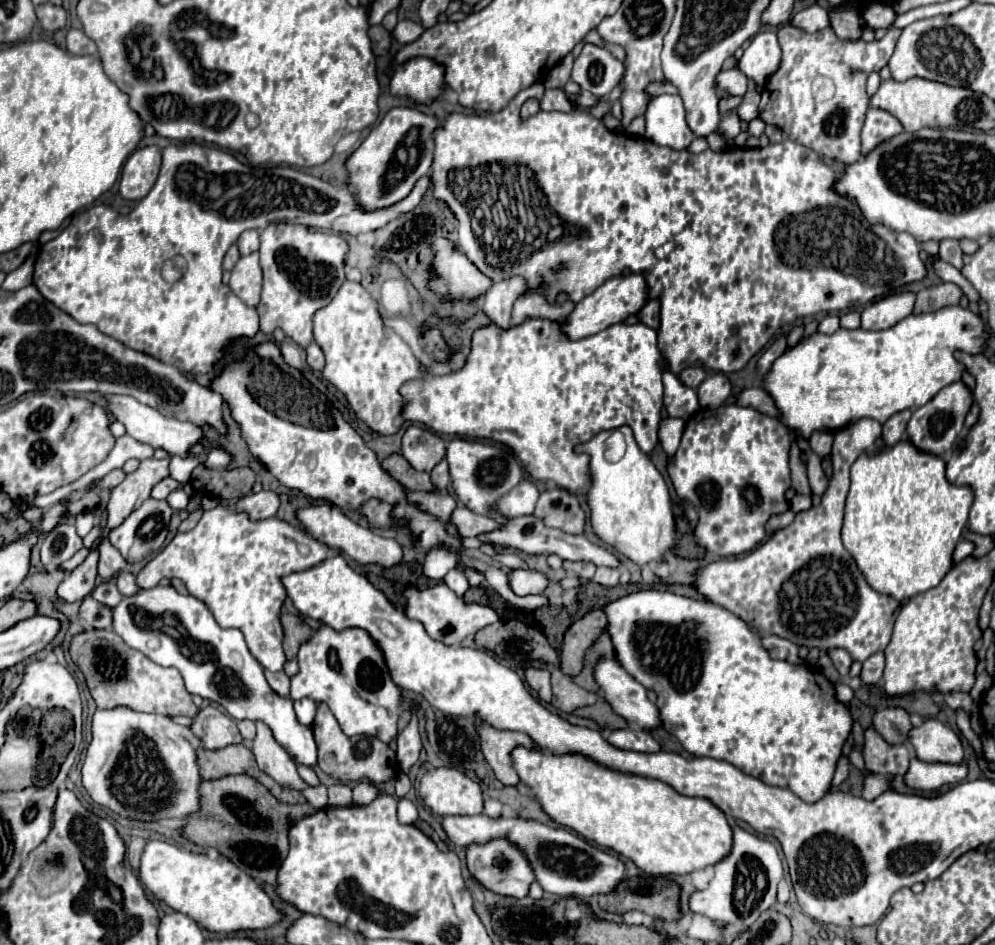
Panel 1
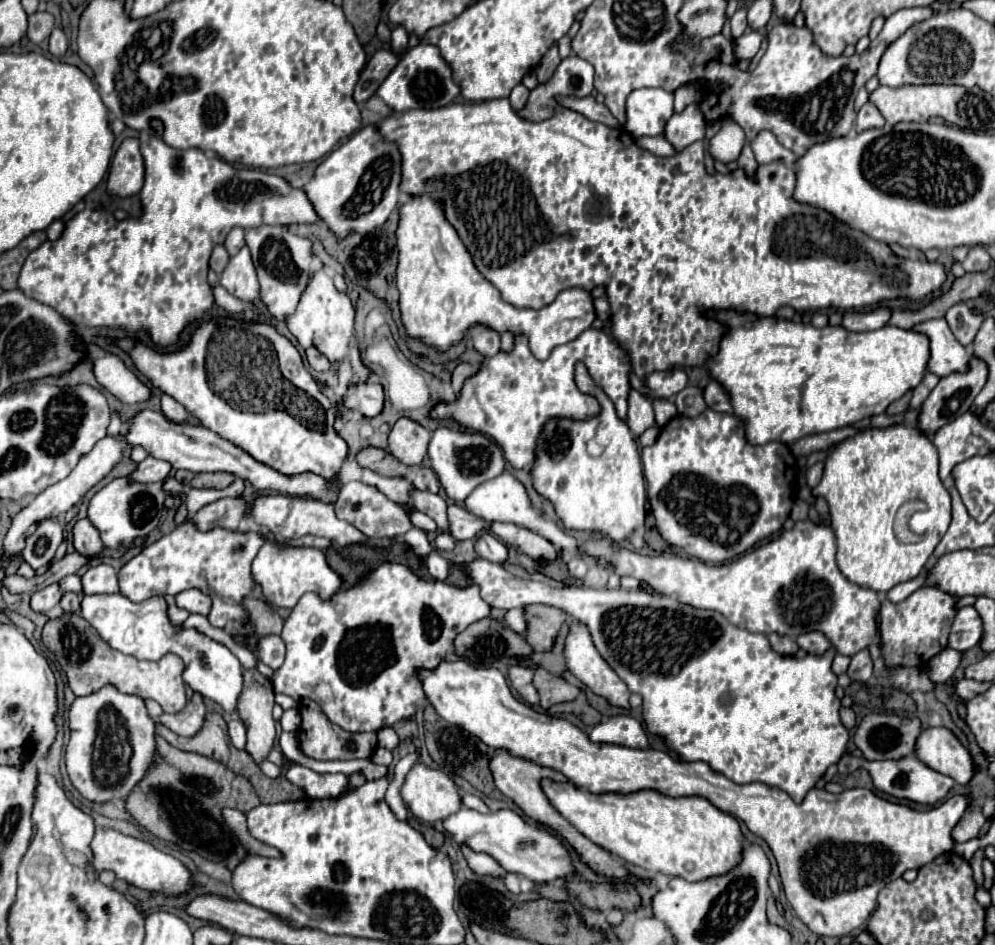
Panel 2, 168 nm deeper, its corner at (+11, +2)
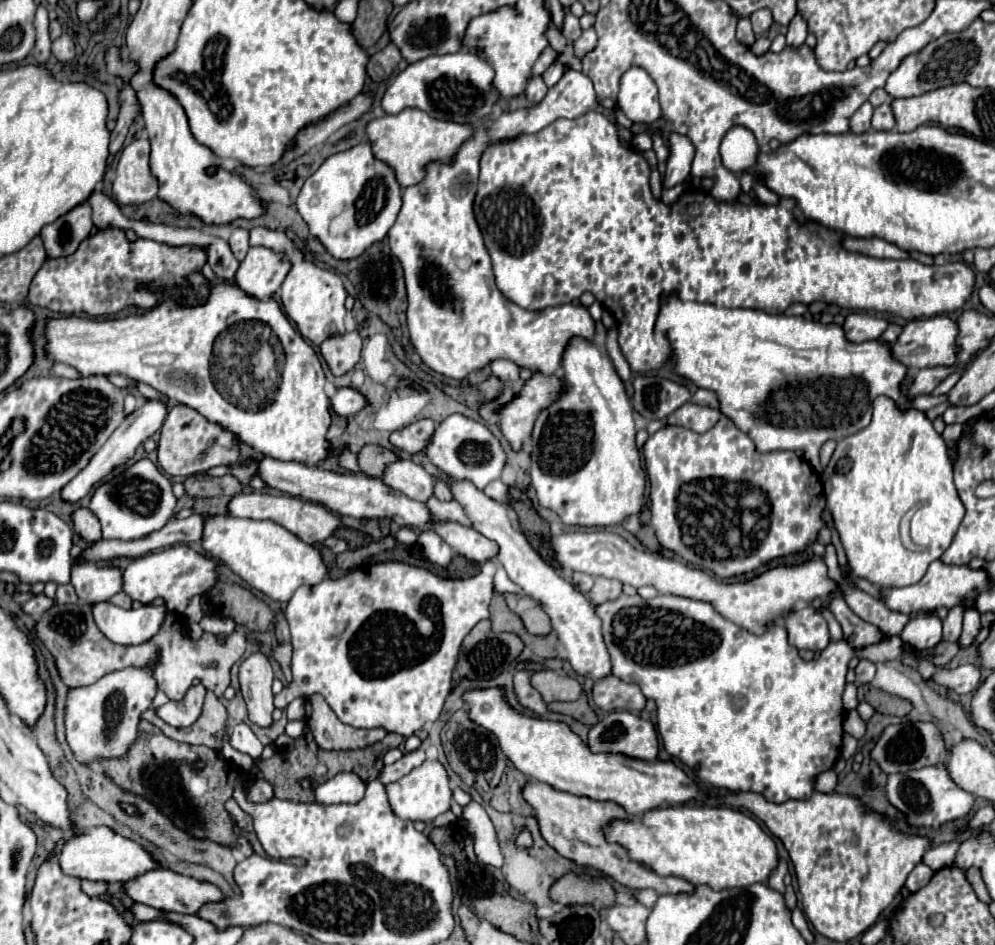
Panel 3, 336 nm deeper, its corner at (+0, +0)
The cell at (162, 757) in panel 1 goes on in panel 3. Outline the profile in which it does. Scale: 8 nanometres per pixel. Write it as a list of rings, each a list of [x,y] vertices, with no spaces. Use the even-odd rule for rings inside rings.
[[[126,666],[122,670],[114,670],[106,676],[102,676],[98,682],[90,686],[80,686],[80,688],[70,688],[66,696],[66,706],[64,706],[64,722],[66,722],[66,740],[76,754],[76,758],[84,764],[90,764],[96,760],[96,756],[122,756],[124,748],[136,740],[136,724],[140,722],[140,716],[144,710],[152,706],[152,698],[158,692],[156,678],[152,674],[154,666]]]

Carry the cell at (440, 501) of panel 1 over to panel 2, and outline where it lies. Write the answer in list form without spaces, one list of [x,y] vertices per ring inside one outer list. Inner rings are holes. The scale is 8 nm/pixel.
[[[365,470],[361,482],[377,486],[393,502],[409,502],[411,500],[411,492],[415,490],[413,484],[409,480],[405,480],[405,478],[385,478],[385,476],[381,476],[381,474],[373,472],[373,470]]]

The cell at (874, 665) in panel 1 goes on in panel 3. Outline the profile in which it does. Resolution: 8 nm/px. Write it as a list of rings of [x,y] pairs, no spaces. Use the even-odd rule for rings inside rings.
[[[860,660],[860,664],[856,666],[856,682],[858,684],[868,684],[872,682],[874,674],[876,674],[876,666],[870,660]]]

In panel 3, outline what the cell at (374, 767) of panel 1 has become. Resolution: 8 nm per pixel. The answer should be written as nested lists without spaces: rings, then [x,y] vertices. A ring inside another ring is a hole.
[[[320,694],[306,698],[306,724],[322,750],[366,748],[386,736],[384,728],[358,730],[340,722],[340,718],[332,712],[328,702]]]

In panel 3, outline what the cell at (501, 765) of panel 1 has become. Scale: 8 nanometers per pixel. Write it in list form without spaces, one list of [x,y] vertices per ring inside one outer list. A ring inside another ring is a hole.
[[[530,782],[524,788],[524,798],[536,812],[536,818],[538,818],[540,832],[542,832],[544,840],[548,840],[548,844],[556,852],[560,852],[560,856],[570,858],[580,866],[596,868],[596,870],[604,872],[606,876],[610,876],[612,880],[616,880],[616,882],[620,882],[620,884],[624,884],[632,890],[652,888],[652,890],[656,890],[658,896],[662,896],[662,894],[682,894],[682,892],[692,894],[696,890],[684,878],[658,876],[648,866],[630,860],[628,850],[624,846],[620,846],[618,842],[608,842],[604,838],[602,830],[604,830],[606,824],[610,824],[612,820],[628,820],[628,814],[618,804],[596,802],[596,800],[582,798],[582,796],[572,796],[568,792],[554,790],[548,784],[542,784],[542,782]]]

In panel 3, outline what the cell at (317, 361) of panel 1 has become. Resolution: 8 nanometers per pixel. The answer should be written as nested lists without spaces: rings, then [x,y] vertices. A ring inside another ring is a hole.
[[[358,330],[332,334],[320,344],[320,352],[334,376],[344,376],[356,366],[356,362],[360,360],[360,348],[362,338]]]

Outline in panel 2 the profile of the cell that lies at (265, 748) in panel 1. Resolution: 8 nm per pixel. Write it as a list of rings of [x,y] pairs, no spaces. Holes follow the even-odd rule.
[[[245,670],[245,690],[241,694],[237,712],[247,728],[245,752],[257,764],[269,758],[269,752],[273,750],[277,740],[275,720],[271,716],[273,706],[275,702],[271,680],[257,670]]]

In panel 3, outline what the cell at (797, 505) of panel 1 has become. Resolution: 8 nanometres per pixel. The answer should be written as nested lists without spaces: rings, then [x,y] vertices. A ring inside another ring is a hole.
[[[886,396],[874,400],[874,416],[866,428],[836,444],[830,464],[822,472],[822,484],[852,572],[882,588],[916,584],[930,562],[950,546],[964,516],[942,436],[924,412],[900,410]],[[914,506],[918,508],[910,518],[910,540],[920,546],[920,552],[906,550],[898,530],[902,516]]]

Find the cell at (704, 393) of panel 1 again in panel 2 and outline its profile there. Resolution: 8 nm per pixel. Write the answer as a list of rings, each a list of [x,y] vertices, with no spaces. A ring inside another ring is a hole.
[[[687,386],[685,390],[681,390],[675,396],[675,406],[677,406],[677,412],[685,414],[685,416],[697,416],[697,414],[701,414],[707,408],[705,398],[703,398],[703,388],[699,388],[699,386]]]

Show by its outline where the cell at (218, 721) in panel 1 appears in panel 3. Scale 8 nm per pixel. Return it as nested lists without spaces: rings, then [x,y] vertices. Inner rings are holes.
[[[194,684],[190,686],[190,690],[182,700],[168,700],[168,704],[156,708],[156,714],[174,728],[192,726],[202,712],[204,694],[206,694],[206,688],[202,684]]]

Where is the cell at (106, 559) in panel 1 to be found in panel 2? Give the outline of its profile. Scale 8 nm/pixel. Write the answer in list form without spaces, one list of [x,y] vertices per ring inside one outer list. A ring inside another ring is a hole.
[[[77,520],[73,528],[73,546],[85,558],[95,558],[103,550],[99,532],[89,520]]]

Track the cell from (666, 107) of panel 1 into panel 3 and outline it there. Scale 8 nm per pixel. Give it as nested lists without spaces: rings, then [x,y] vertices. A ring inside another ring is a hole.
[[[630,66],[620,76],[618,108],[636,124],[650,124],[660,118],[658,90],[650,74],[640,66]]]

